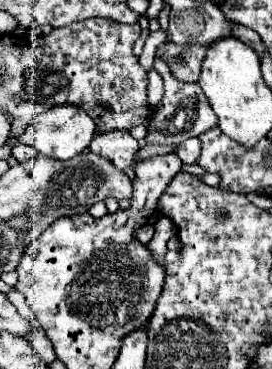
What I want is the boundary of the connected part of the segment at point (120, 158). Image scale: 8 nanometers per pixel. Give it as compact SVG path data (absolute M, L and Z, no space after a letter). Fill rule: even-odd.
M128 131L100 133L90 143L90 151L92 153L108 157L118 169L126 171L131 181L134 179L134 172L131 165L134 157L136 157L136 153L138 153L138 149L140 149L138 141Z

